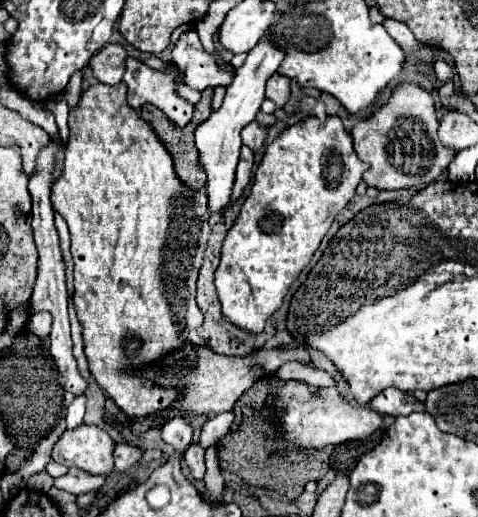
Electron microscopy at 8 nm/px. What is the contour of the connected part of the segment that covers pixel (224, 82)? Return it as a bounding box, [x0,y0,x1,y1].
[173,29,233,89]

